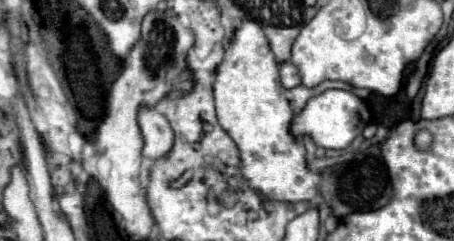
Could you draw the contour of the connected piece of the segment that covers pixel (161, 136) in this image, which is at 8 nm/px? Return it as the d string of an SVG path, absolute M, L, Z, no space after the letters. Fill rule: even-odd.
M142 106L138 110L138 124L144 138L142 154L146 158L160 158L174 144L174 132L164 114L160 114L154 106Z

